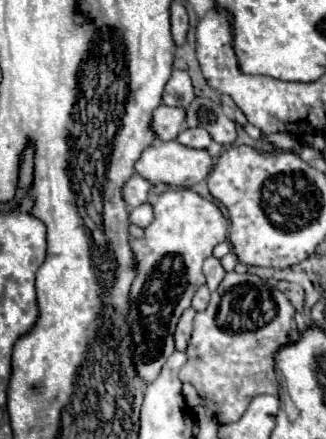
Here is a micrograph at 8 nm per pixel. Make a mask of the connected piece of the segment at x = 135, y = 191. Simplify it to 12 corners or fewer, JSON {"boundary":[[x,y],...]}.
{"boundary":[[132,175],[122,197],[126,205],[138,207],[146,203],[152,185],[140,175]]}

